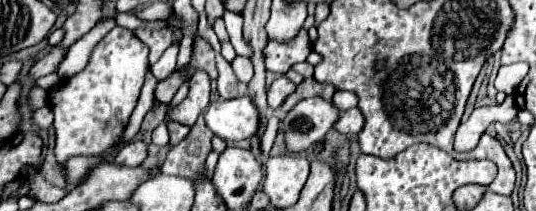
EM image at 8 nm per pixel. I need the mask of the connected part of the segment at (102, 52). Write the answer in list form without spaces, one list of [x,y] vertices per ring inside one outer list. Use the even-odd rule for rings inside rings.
[[[116,26],[112,32],[108,32],[98,46],[94,48],[88,68],[80,74],[76,74],[74,78],[66,80],[64,84],[58,86],[58,90],[54,90],[48,98],[50,108],[54,110],[54,128],[56,128],[56,160],[58,166],[64,168],[64,178],[66,174],[66,162],[72,156],[98,156],[98,158],[106,158],[114,148],[118,148],[122,144],[122,134],[124,128],[128,124],[128,118],[138,102],[142,84],[146,80],[146,72],[148,72],[148,48],[146,44],[142,44],[130,30]]]

